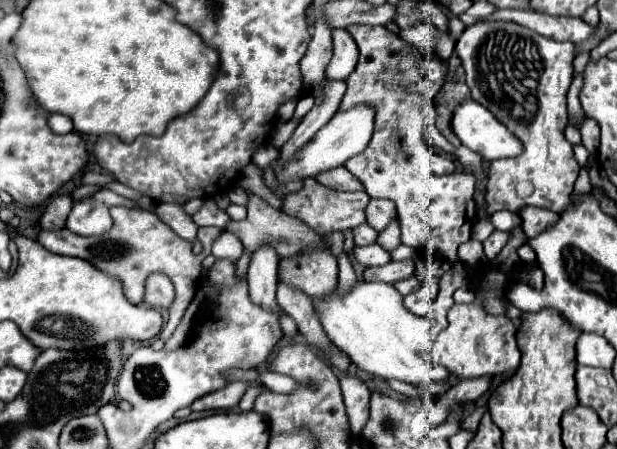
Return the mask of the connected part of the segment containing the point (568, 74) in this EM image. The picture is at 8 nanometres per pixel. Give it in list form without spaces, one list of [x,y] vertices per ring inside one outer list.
[[[481,20],[465,28],[461,38],[457,40],[455,50],[467,72],[467,86],[469,86],[471,98],[481,106],[485,106],[489,112],[493,112],[493,116],[501,124],[505,124],[507,130],[515,134],[523,144],[523,152],[519,156],[507,158],[507,160],[493,160],[487,168],[489,180],[487,180],[485,198],[489,204],[489,216],[497,210],[517,212],[527,204],[561,212],[569,202],[573,184],[579,174],[579,164],[573,156],[573,148],[563,136],[563,128],[567,124],[567,90],[573,80],[573,58],[577,52],[575,44],[553,42],[517,22]]]

